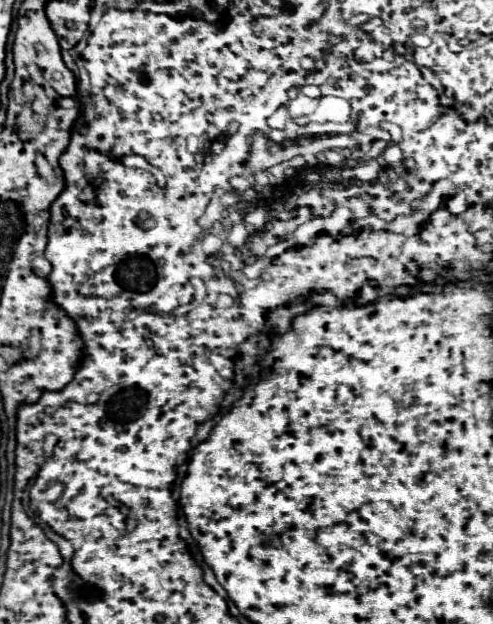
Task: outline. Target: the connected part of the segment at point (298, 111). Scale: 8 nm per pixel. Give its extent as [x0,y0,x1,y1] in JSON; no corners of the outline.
[289,96,317,118]

